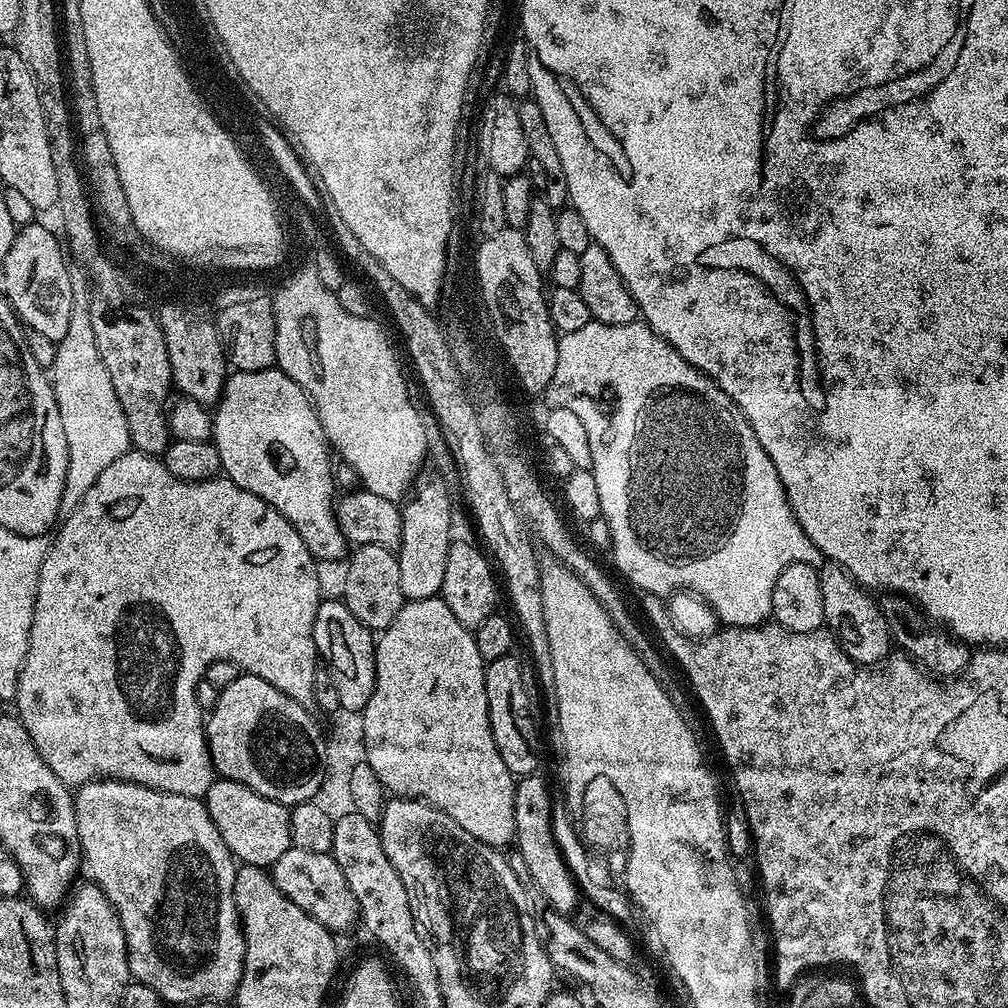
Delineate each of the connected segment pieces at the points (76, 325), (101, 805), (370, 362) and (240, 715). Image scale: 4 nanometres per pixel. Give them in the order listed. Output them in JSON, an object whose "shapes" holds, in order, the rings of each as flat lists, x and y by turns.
{"shapes":[[[80,266,70,271,72,283,72,309,70,310,70,326,66,329,66,338,56,345,55,365,50,370,52,389,58,402,58,414,62,414,62,430,66,433,66,450,68,451,68,473,64,487,65,509,71,510,79,506,82,498,90,491,90,486,98,482,98,474,114,462,114,458,122,458,132,448,130,426,126,426,126,414,122,412,122,402,118,402,118,394,114,394,114,385,110,383,110,374,102,362,102,354,98,354,98,342,94,342,94,326,90,323,90,302,93,293,90,291,90,280,85,269]],[[101,778,88,784,79,785,75,789,76,825,82,853,82,864,90,875,91,883,97,884,106,894,110,906,116,911,118,922,126,936,128,947,128,965,132,971,132,980,138,984,150,986,160,996,160,999,172,1004,200,1004,203,1000,231,1001,240,988,240,979,244,973,244,930,240,926,240,916,236,912,234,902,234,878,236,877,237,861,231,850,222,842,222,834,214,826,203,799,182,794,159,792,129,780,110,780]],[[312,270,298,273,289,284,277,290,276,296,274,292,272,309,276,323,275,367,298,382,300,389,312,401,331,451,354,468,363,491,399,501,421,475,419,472,424,464,428,436,424,433,419,410,408,397,408,384,400,373,396,352,387,334,375,324,372,316,359,316,346,311,336,293,322,286]],[[247,674,234,678,230,686,220,689,218,702,206,716,208,753,213,769,223,779,242,782,250,786,250,790,285,806,309,803,321,785,325,744,325,737,312,721,312,714,268,680]]]}

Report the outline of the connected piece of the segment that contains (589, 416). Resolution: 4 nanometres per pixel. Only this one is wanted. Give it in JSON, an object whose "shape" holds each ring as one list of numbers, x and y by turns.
{"shape":[[595,322,582,326,582,330,573,330,571,334,560,336,557,339,558,346,558,366,554,366,554,378,550,378,550,386,548,387,547,399,552,399,551,403,558,408,571,410,579,420,586,425,586,435,590,437,590,462,592,463,591,471,594,474,594,483,598,486,598,502,600,503,600,515,604,518,609,526,609,533,612,536,610,554,612,560,616,563,616,568,633,584,634,587,640,588,641,593,649,592,661,598,672,596,677,590,691,590,716,612,719,617,719,623,724,626,733,628,755,628,767,621,772,615,771,599,774,590,777,588,779,576,788,571,793,565,808,564,814,569,819,569,820,565,825,563,826,557,818,550,818,546,814,546,814,542,810,542,810,538,806,538,806,534,802,530,802,526,798,522,798,518,794,518,790,502,786,498,786,490,782,486,782,482,778,478,778,470,774,470,774,462,770,462,770,458,766,454,766,450,762,450,762,442,758,442,758,438,754,434,754,430,750,426,750,422,742,414,742,410,738,410,738,406,733,400,722,391,722,389,711,380,705,372,699,372,694,366,690,366,690,362,686,362,686,358,682,358,682,354,678,354,678,350,674,350,674,346,670,346,651,326,643,322,635,324,623,324,622,326,614,326,613,324,597,324]]}

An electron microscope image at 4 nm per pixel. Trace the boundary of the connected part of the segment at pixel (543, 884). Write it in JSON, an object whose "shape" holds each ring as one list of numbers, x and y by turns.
{"shape":[[540,774,521,776,516,780,514,794,514,826,516,827,515,851,522,854,530,880,536,883,544,895,549,909,554,912,572,914,577,911,576,903,582,900,581,889,559,850,553,830,554,796,548,793,548,784]]}

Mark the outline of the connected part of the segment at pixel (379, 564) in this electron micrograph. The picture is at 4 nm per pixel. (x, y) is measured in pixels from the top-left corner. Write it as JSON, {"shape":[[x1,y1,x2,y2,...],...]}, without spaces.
{"shape":[[361,543,357,548,360,549,353,556,351,553,346,560,348,569,344,572,343,602,350,614,354,614,358,622,362,622,362,626,373,630,389,628,400,607,406,603,398,579,397,553,377,544]]}

